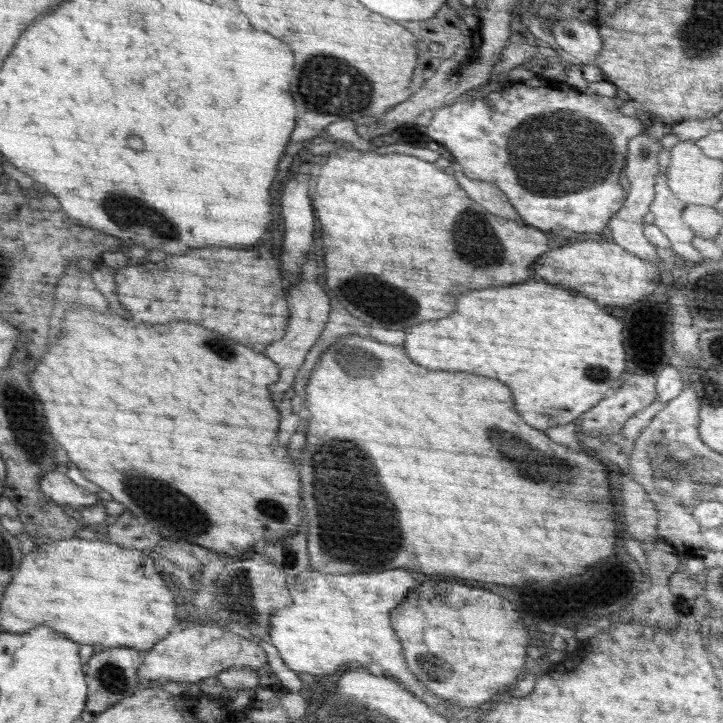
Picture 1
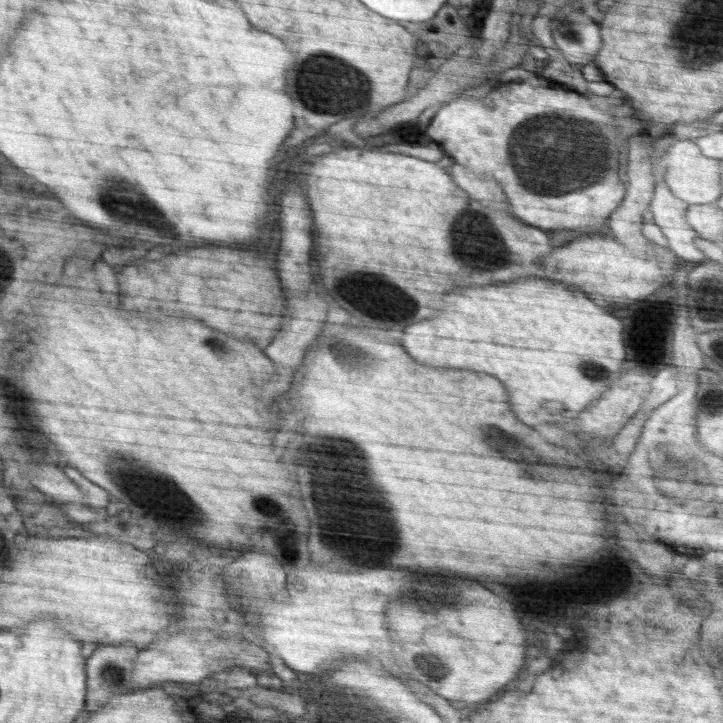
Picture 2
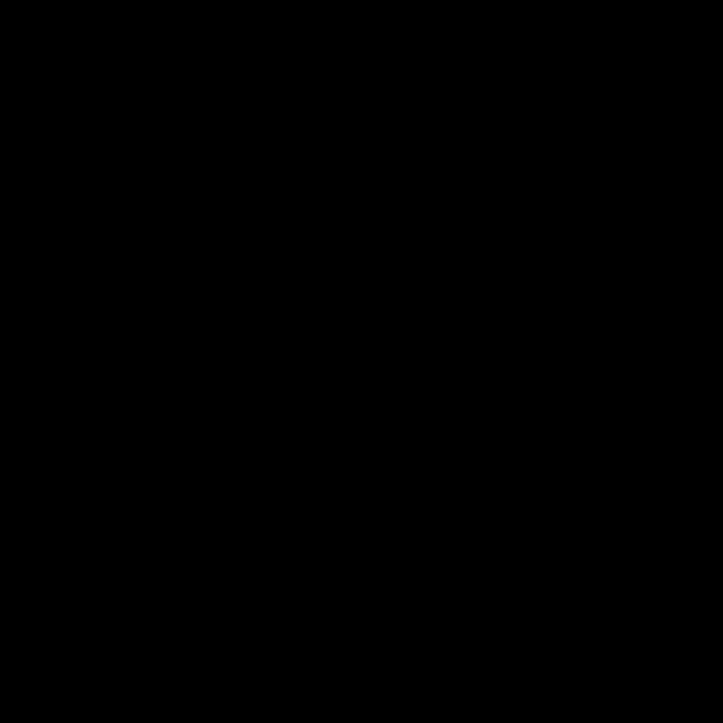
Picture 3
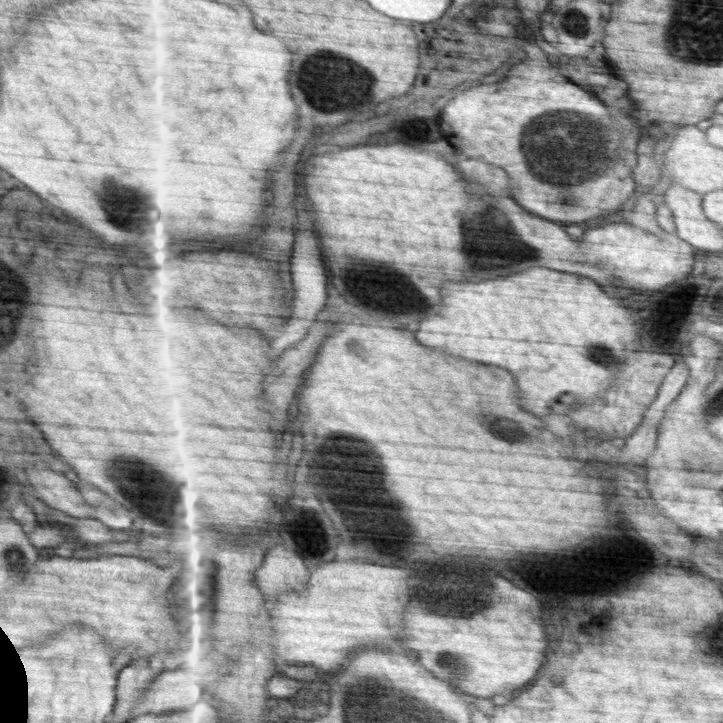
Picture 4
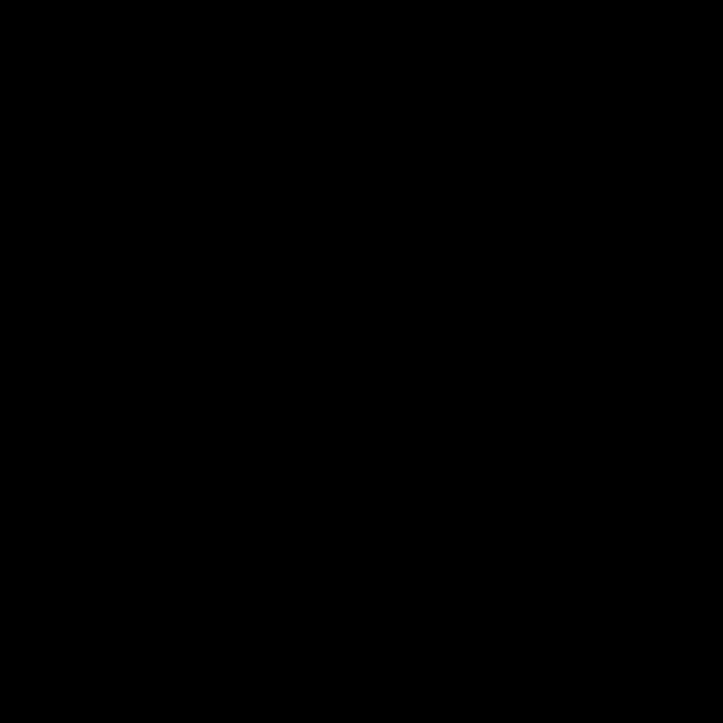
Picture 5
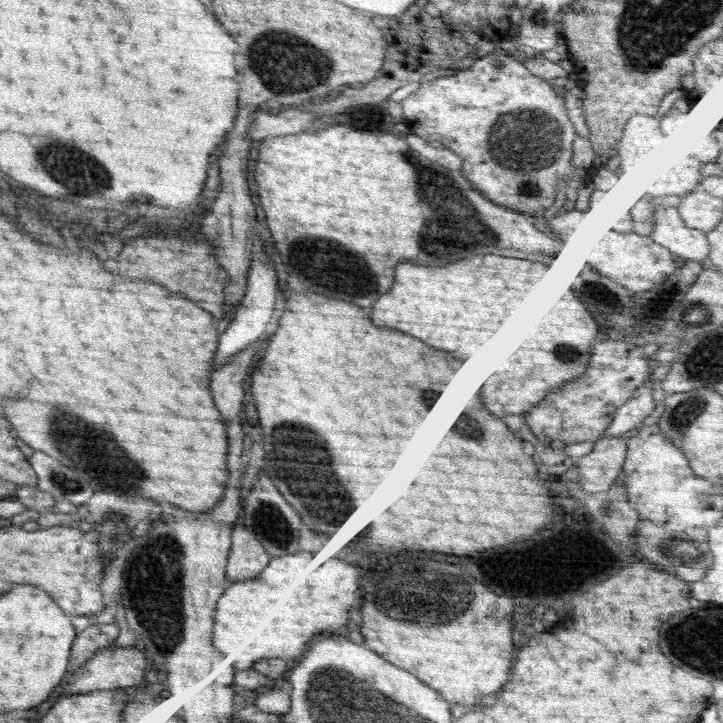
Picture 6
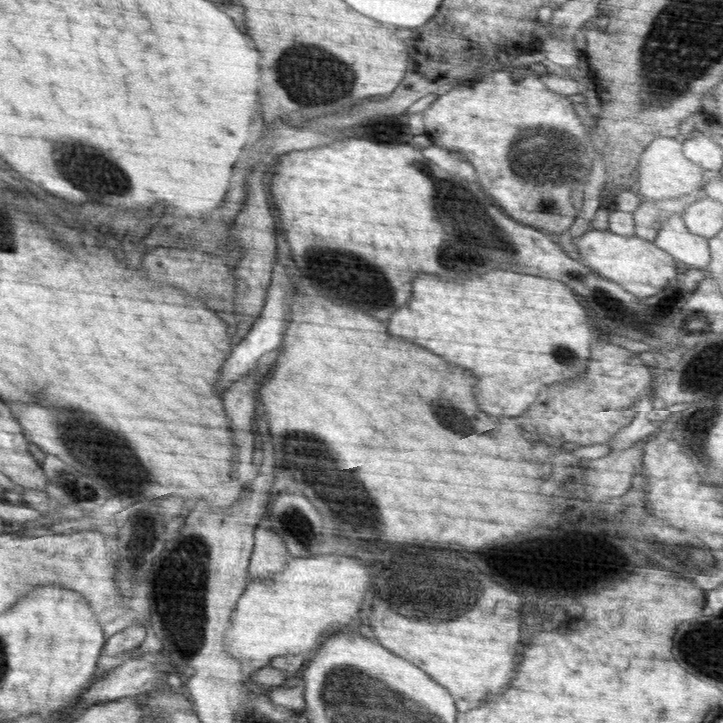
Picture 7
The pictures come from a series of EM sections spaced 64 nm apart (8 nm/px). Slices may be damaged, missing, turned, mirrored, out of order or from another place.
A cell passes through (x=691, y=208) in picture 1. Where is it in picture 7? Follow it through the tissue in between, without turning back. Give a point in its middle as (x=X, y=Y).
(x=705, y=218)

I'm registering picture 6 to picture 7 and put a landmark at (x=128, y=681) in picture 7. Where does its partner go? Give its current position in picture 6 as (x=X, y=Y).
(x=100, y=675)

